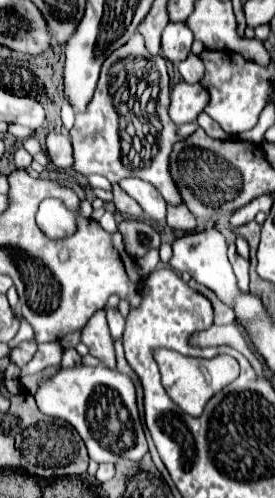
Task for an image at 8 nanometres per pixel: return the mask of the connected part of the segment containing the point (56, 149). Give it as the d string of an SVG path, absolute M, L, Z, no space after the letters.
M50 132L48 138L46 138L46 152L48 152L50 162L56 168L60 168L60 170L70 168L70 164L72 164L72 148L70 148L70 138L68 136Z

